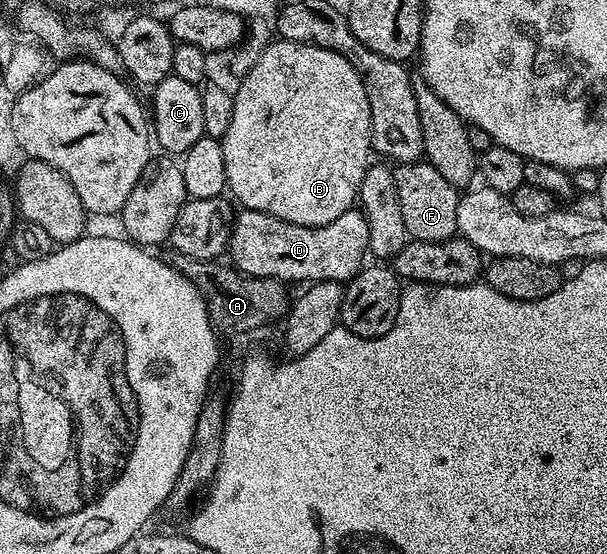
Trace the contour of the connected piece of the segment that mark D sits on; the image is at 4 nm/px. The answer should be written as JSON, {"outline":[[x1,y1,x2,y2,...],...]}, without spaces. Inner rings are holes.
{"outline":[[354,207,326,225,296,225,254,209,241,209,233,218,233,234,227,250,232,268,247,277,270,277,276,281,340,281,348,283,366,264,369,253,369,224,360,208]]}

